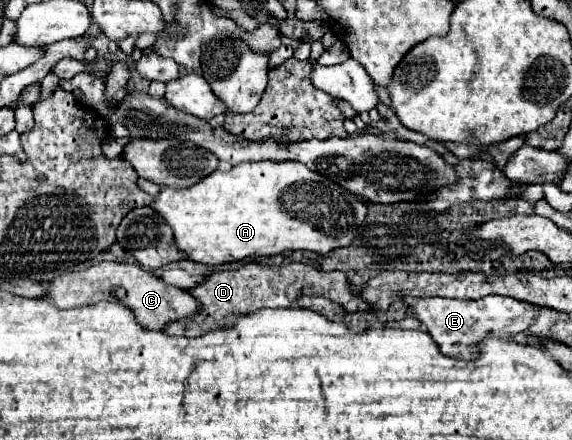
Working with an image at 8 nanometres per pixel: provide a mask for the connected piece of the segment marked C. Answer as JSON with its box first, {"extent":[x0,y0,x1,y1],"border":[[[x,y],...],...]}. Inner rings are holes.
{"extent":[43,262,199,330],"border":[[[99,262],[81,272],[55,276],[47,284],[47,294],[43,298],[59,308],[77,308],[101,300],[121,302],[135,314],[135,320],[139,320],[141,326],[149,330],[161,330],[165,324],[191,316],[199,310],[199,302],[187,290],[169,286],[153,272],[147,272],[139,264],[129,262]]]}

